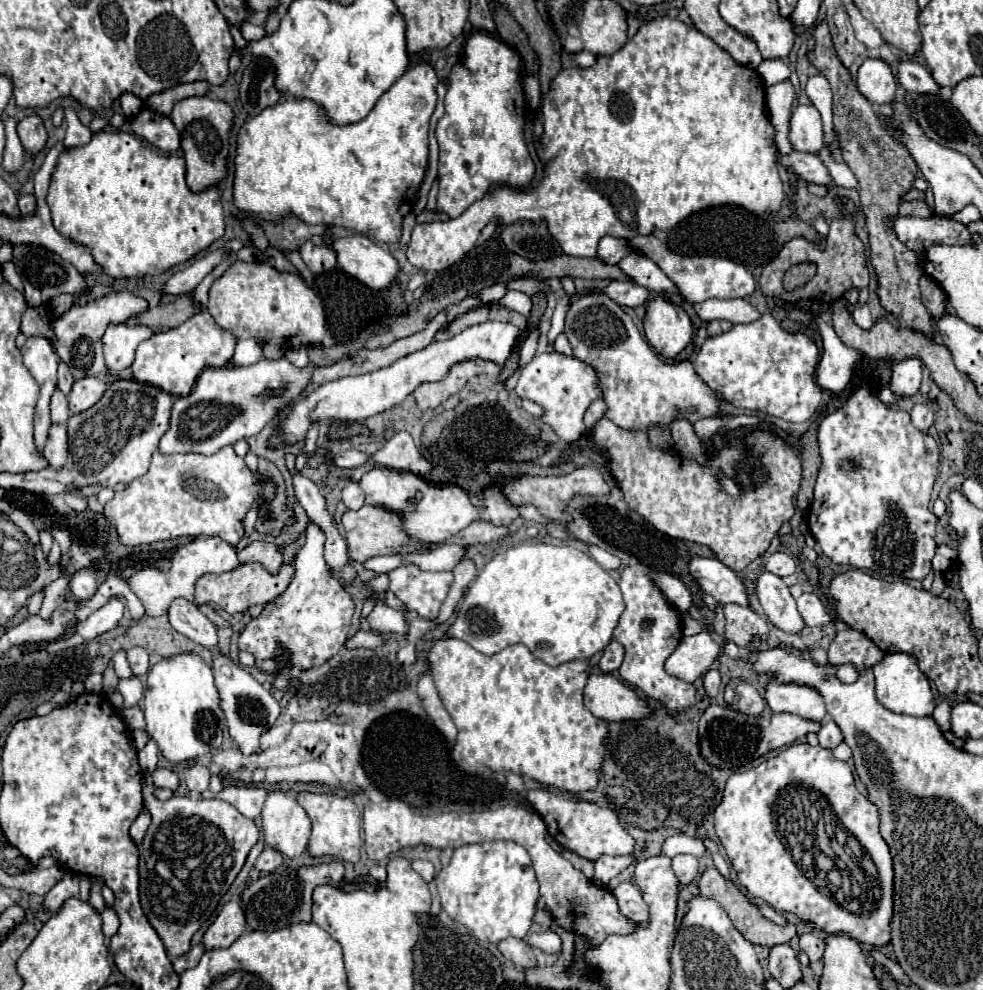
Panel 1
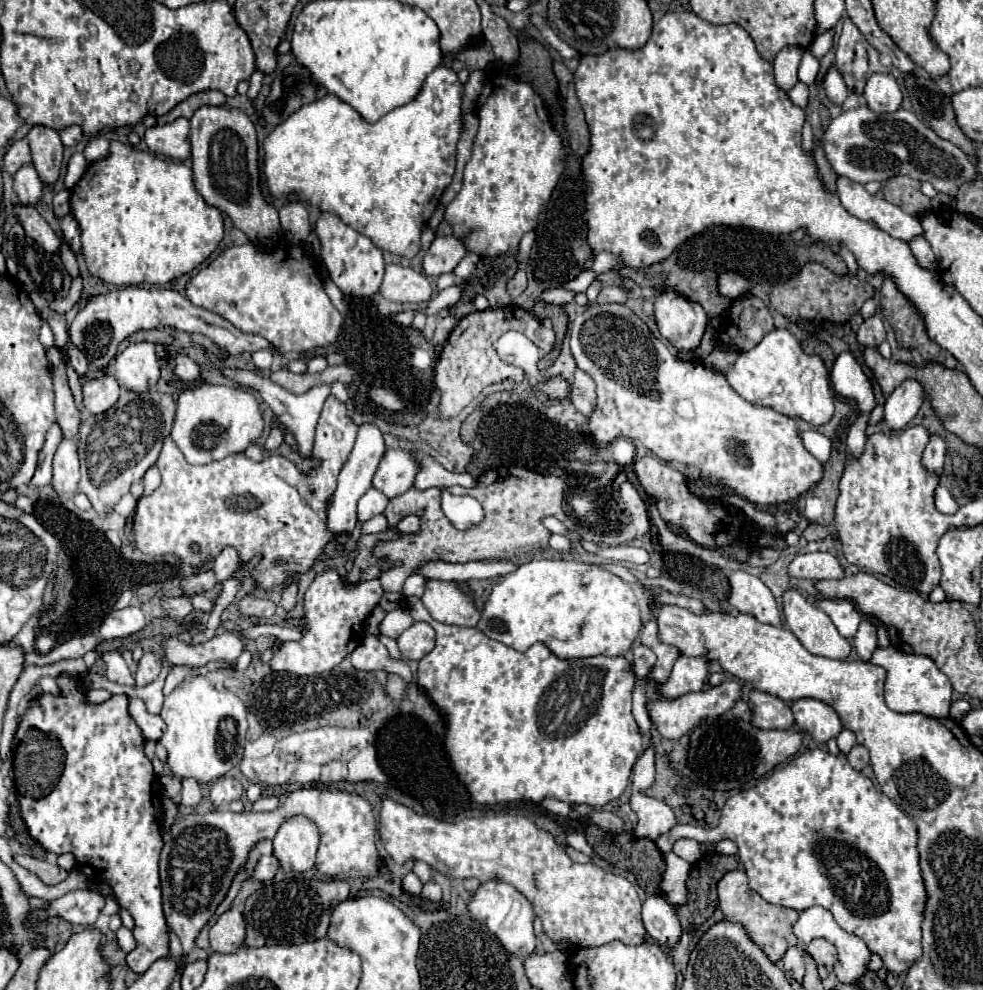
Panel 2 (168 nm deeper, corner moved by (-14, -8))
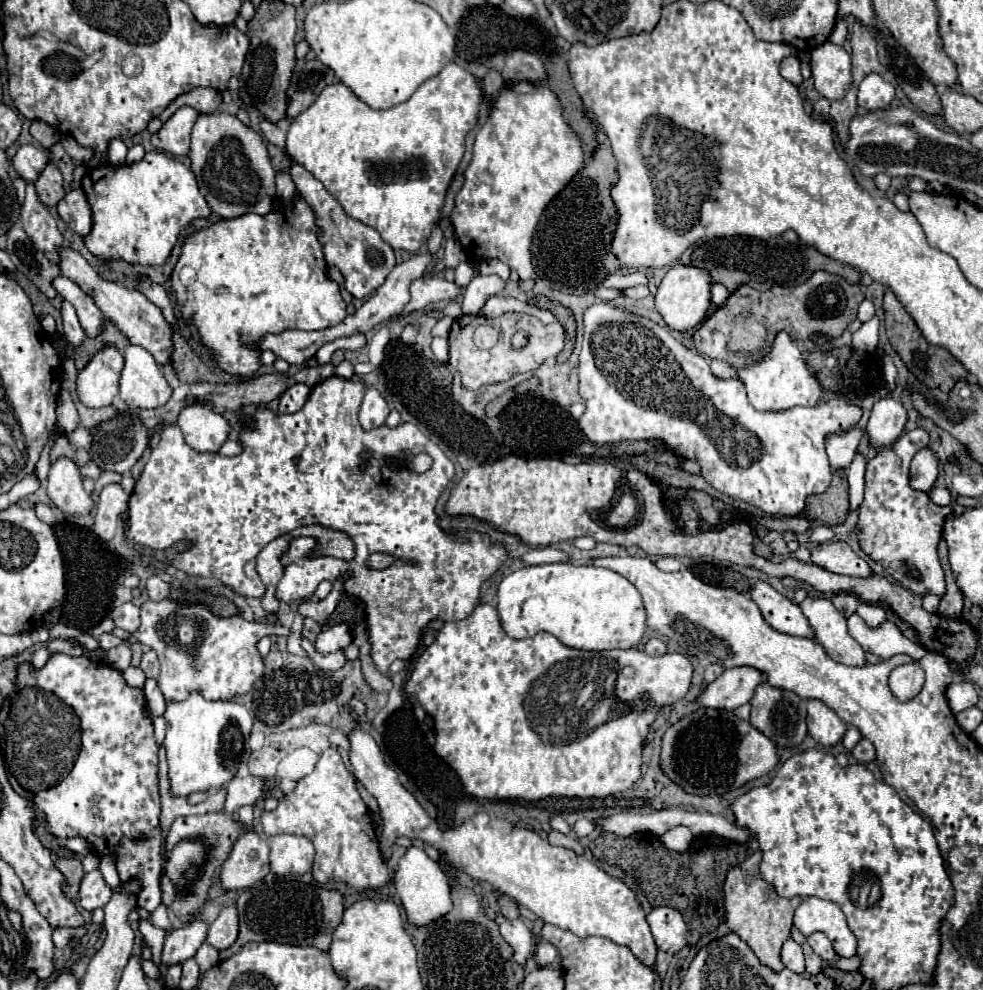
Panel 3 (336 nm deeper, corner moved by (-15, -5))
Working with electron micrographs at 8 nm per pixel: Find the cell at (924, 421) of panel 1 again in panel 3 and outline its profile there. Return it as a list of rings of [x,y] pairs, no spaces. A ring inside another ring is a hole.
[[[923,448],[911,460],[909,486],[913,490],[929,492],[933,488],[935,478],[937,478],[937,460],[935,460],[935,454],[929,448]]]

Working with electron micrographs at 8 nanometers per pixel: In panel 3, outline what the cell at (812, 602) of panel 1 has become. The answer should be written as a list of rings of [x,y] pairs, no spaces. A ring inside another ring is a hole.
[[[841,592],[841,594],[837,594],[837,596],[833,598],[833,604],[835,604],[835,608],[839,608],[845,616],[851,616],[851,614],[857,610],[857,604],[859,604],[859,602],[857,602],[855,596]]]

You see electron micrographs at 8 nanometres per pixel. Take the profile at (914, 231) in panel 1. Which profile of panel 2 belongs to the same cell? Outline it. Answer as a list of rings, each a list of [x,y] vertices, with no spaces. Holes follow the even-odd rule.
[[[838,177],[836,195],[850,215],[874,223],[878,229],[886,231],[894,239],[910,243],[914,237],[924,235],[924,229],[916,217],[904,213],[900,207],[888,203],[882,197],[870,195],[860,183]]]

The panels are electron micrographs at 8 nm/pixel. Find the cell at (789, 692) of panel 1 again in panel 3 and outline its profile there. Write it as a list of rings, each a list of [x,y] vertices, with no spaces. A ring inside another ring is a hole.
[[[809,700],[807,702],[807,726],[809,726],[809,734],[823,746],[835,746],[837,742],[841,742],[847,724],[823,702],[819,700]]]

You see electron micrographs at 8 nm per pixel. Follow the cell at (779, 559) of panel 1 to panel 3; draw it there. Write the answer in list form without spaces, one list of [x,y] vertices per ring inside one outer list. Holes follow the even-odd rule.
[[[847,542],[819,544],[811,552],[811,560],[819,564],[821,568],[827,568],[829,572],[835,572],[835,574],[847,574],[857,578],[873,576],[869,564],[859,554],[855,554]]]

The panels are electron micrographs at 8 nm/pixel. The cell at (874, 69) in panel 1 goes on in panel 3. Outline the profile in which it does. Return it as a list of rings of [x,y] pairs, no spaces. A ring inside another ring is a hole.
[[[869,74],[861,84],[859,84],[859,94],[857,102],[865,110],[879,110],[887,108],[889,102],[895,96],[893,84],[885,82],[879,74]]]

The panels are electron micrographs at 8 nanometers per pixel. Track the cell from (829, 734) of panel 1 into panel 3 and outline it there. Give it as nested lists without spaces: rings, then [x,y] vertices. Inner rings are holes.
[[[849,726],[847,734],[843,736],[843,746],[845,746],[845,750],[847,750],[847,752],[851,752],[851,750],[853,750],[853,746],[855,746],[861,738],[863,738],[863,736],[861,736],[861,732],[859,732],[855,726]]]

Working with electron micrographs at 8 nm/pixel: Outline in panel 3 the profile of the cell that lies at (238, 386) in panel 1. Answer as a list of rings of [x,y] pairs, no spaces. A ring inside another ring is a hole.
[[[209,404],[187,406],[179,414],[177,426],[183,430],[185,442],[197,452],[217,452],[229,434],[229,422]]]

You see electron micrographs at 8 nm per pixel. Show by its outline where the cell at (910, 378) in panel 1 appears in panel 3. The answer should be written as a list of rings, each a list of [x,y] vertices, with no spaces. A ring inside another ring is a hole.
[[[887,396],[873,404],[869,422],[865,426],[865,434],[869,436],[869,446],[885,448],[891,446],[901,432],[905,430],[907,410],[901,400]]]

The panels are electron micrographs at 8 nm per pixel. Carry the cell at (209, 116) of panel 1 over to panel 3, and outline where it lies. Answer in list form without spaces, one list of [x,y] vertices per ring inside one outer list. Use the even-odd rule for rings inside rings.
[[[201,114],[193,126],[191,134],[191,170],[197,178],[199,190],[205,196],[207,204],[221,218],[235,218],[247,212],[267,214],[275,206],[275,170],[271,166],[271,158],[267,148],[257,132],[239,122],[237,116],[231,114]]]

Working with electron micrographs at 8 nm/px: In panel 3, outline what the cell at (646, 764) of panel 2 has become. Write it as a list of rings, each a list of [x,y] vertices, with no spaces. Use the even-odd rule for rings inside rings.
[[[649,638],[647,644],[645,644],[645,652],[649,656],[661,656],[661,654],[667,654],[667,644],[659,638]]]

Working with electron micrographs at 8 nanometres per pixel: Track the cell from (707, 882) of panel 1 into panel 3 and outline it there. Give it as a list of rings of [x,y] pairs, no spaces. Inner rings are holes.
[[[755,850],[743,864],[735,866],[725,880],[725,922],[731,932],[735,932],[759,958],[761,964],[771,968],[773,972],[783,970],[781,962],[781,944],[789,938],[789,928],[793,924],[793,912],[801,904],[799,896],[783,898],[775,892],[775,888],[761,878],[761,850]]]

